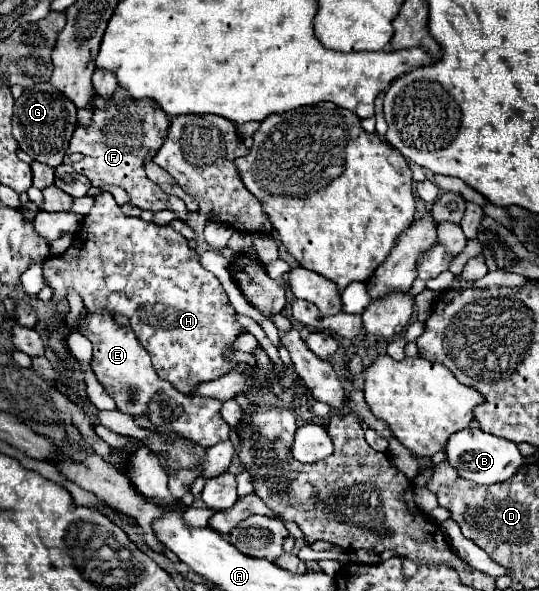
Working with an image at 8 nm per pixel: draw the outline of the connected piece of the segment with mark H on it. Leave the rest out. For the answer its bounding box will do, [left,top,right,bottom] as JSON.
[42,193,242,393]

